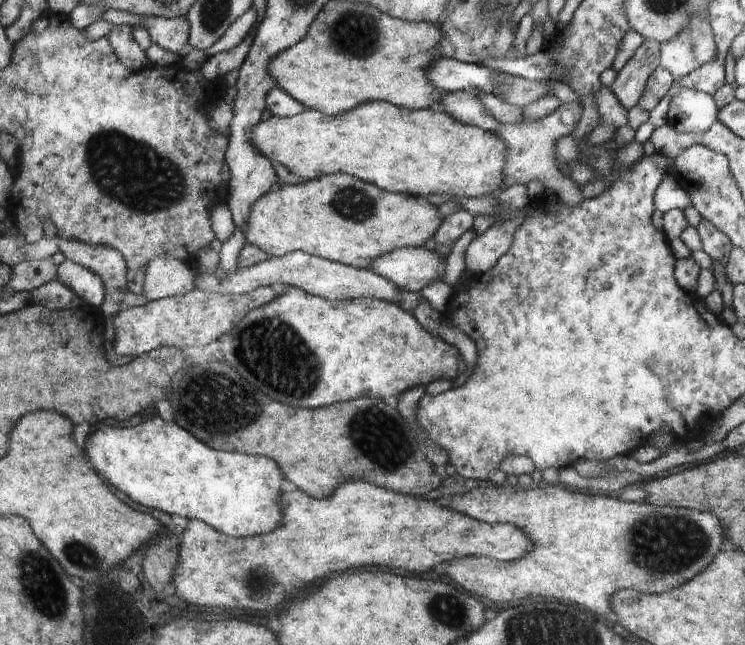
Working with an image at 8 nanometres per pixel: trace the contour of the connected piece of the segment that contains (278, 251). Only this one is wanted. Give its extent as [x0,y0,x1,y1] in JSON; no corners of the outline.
[244,173,442,269]

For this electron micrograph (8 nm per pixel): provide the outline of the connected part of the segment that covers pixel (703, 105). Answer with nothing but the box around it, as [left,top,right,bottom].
[667,89,717,133]

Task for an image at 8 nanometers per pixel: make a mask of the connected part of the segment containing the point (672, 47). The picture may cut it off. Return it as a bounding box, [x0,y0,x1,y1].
[660,14,718,80]

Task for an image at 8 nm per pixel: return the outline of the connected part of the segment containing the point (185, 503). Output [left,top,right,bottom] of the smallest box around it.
[85,414,284,538]

